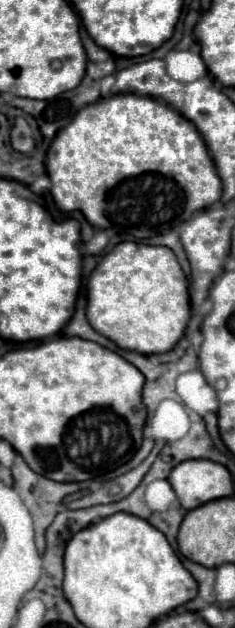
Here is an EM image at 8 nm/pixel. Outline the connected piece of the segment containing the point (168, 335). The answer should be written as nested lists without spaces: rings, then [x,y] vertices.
[[[118,243],[100,259],[88,281],[88,321],[118,347],[144,355],[170,351],[190,319],[186,275],[168,247]]]

